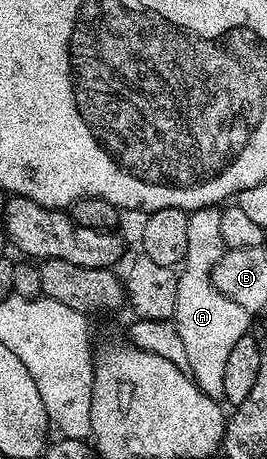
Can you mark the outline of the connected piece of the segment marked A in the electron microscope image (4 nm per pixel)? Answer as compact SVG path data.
M212 207L194 209L188 213L190 243L178 273L174 316L178 335L182 335L182 347L186 347L187 372L203 393L217 399L224 396L223 372L230 349L250 329L247 311L212 285L212 269L226 252L219 221L220 213Z

